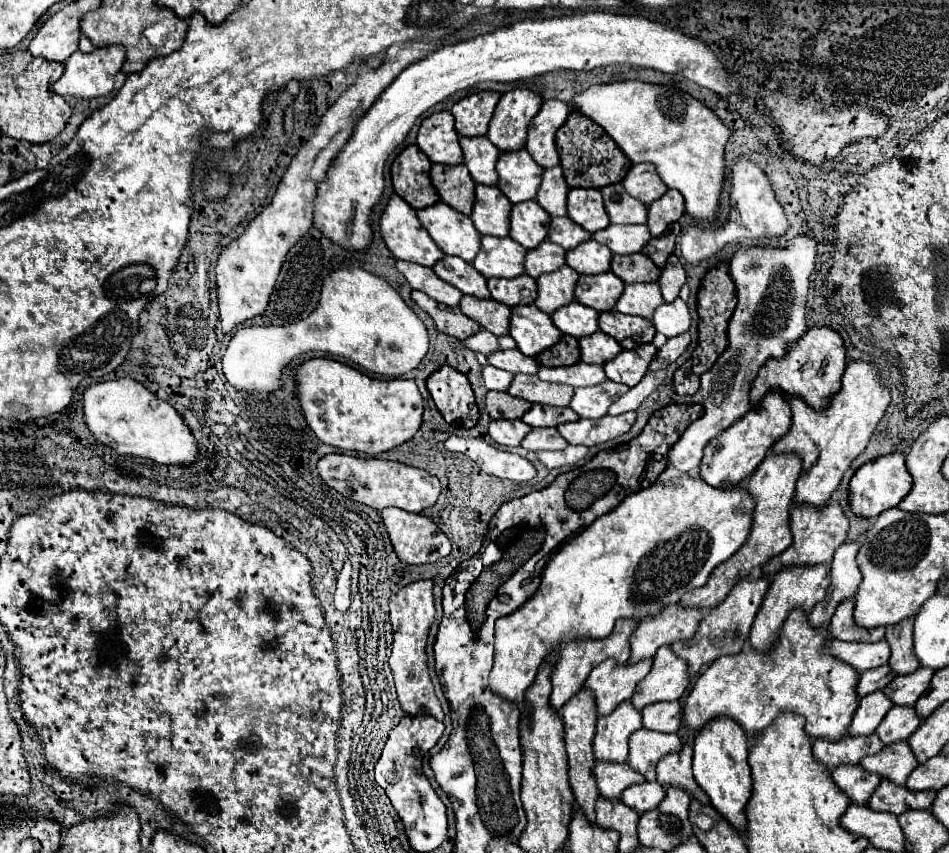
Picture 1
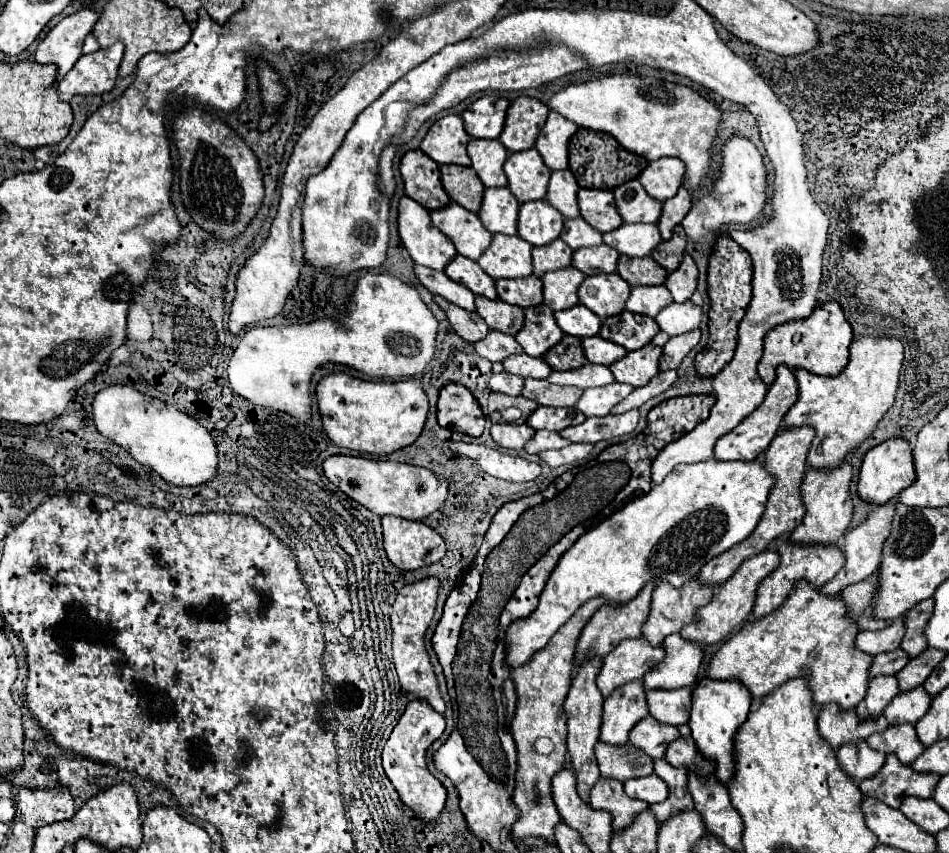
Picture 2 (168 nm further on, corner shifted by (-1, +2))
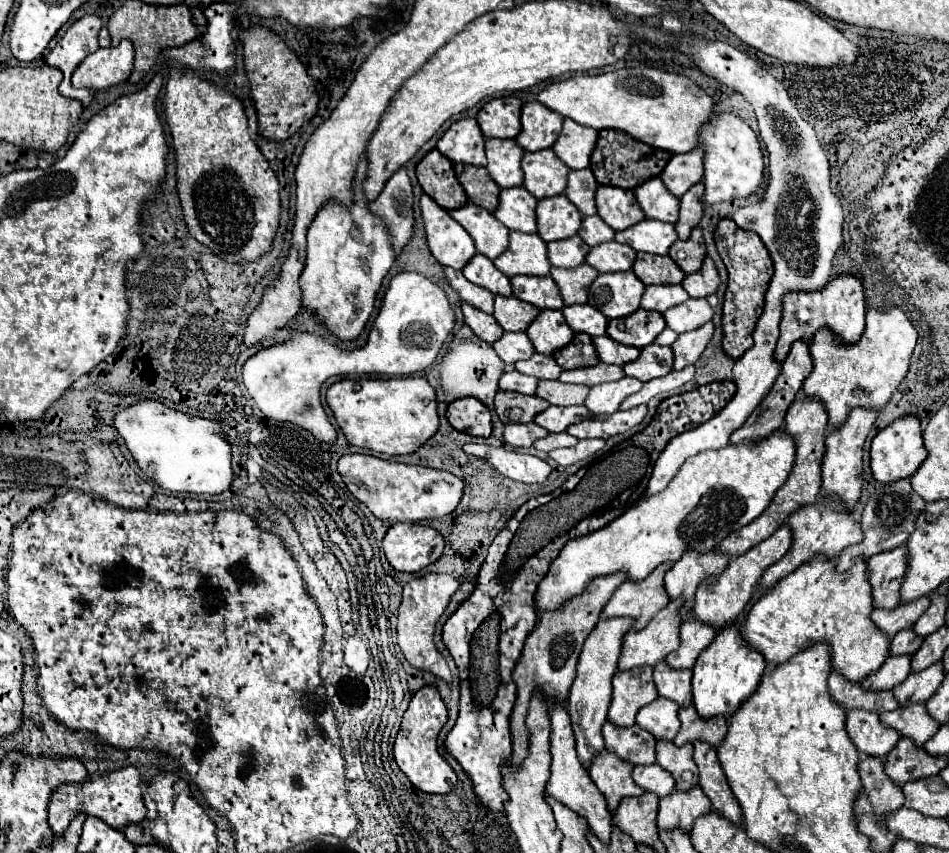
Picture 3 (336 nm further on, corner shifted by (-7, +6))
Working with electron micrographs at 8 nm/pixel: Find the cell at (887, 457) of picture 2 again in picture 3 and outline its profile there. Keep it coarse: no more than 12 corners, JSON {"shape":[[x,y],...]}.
{"shape":[[905,414],[871,442],[873,478],[913,476],[927,450]]}

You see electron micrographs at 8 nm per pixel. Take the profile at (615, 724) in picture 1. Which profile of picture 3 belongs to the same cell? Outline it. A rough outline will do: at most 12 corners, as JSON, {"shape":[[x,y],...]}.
{"shape":[[651,666],[613,676],[609,720],[635,724],[657,690]]}

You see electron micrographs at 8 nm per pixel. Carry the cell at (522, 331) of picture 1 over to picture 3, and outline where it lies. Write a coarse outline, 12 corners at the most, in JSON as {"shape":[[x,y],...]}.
{"shape":[[541,310],[527,336],[539,354],[567,346],[575,332],[561,310]]}

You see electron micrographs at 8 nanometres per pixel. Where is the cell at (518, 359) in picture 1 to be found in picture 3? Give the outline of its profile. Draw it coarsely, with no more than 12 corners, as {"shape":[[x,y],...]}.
{"shape":[[533,354],[515,368],[539,380],[557,380],[563,372],[553,356]]}

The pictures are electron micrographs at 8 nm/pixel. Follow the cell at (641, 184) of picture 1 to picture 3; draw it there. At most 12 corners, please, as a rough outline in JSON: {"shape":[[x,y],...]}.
{"shape":[[703,146],[675,154],[659,176],[679,198],[703,178]]}

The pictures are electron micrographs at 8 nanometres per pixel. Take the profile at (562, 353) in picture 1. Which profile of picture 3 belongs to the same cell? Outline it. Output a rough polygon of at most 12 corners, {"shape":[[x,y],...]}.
{"shape":[[591,336],[575,338],[553,354],[563,370],[599,364]]}

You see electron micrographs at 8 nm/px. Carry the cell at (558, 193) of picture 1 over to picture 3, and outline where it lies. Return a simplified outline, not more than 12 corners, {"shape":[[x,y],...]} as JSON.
{"shape":[[589,168],[571,170],[565,196],[583,216],[597,214],[599,184]]}

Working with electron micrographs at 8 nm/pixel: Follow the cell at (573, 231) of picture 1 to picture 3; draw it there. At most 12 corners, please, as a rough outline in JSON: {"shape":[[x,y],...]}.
{"shape":[[585,216],[579,236],[589,244],[615,238],[601,216]]}

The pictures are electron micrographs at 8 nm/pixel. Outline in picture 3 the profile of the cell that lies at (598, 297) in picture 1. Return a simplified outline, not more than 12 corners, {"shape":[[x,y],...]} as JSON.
{"shape":[[633,270],[599,274],[589,304],[607,318],[639,310]]}

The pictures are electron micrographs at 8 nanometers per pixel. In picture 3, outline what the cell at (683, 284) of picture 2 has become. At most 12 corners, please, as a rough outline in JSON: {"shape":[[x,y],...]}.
{"shape":[[711,258],[687,274],[683,288],[693,298],[715,294],[721,278]]}

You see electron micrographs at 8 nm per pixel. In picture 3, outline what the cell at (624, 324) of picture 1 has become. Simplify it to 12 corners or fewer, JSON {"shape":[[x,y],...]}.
{"shape":[[659,312],[609,320],[607,336],[645,348],[663,332]]}

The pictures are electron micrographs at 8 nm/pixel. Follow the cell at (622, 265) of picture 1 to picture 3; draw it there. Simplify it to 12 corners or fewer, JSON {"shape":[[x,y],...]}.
{"shape":[[637,254],[633,272],[649,284],[687,276],[669,256]]}

